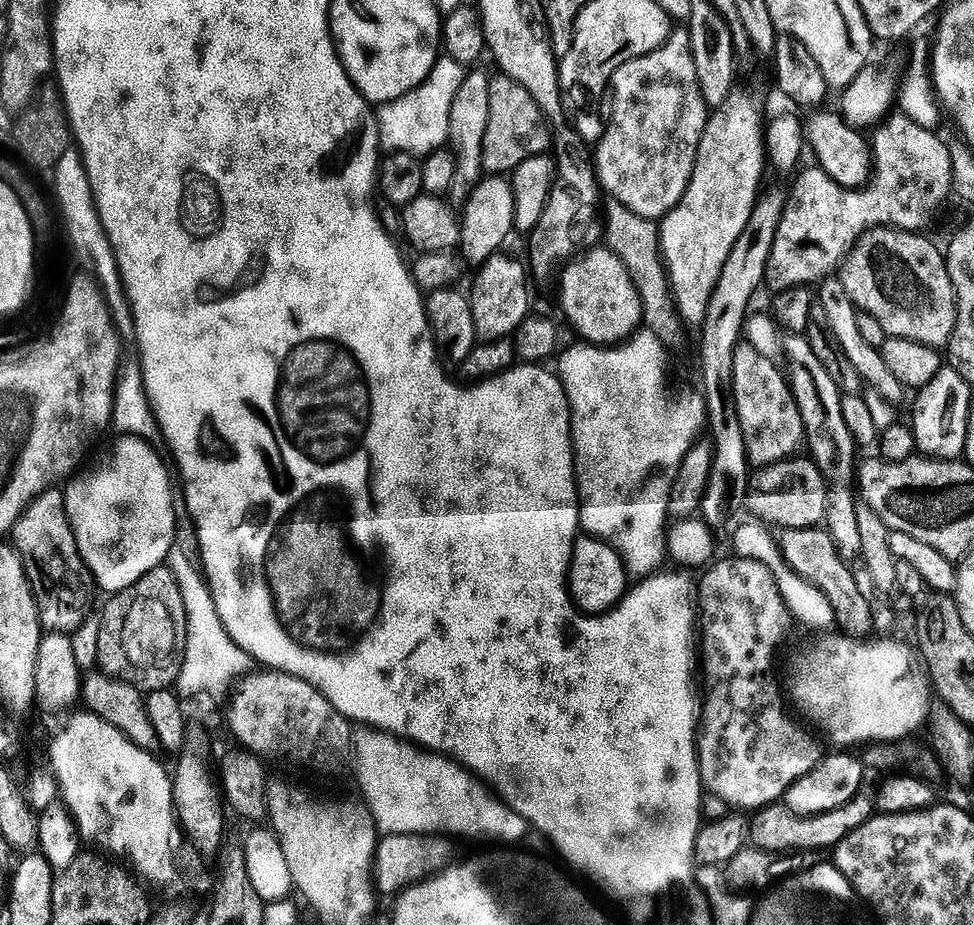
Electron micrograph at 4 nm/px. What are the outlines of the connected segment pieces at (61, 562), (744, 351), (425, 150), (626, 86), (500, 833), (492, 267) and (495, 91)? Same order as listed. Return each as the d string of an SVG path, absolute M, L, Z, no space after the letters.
M59 487L49 488L43 492L18 518L10 533L14 547L24 559L24 569L28 575L28 583L32 586L32 593L36 595L36 605L40 611L40 627L45 633L73 634L83 623L93 615L92 588L94 581L92 573L84 565L84 560L78 550L78 542L74 538L72 523L66 510L64 493Z
M741 342L734 350L734 362L732 370L732 393L736 399L738 410L738 422L742 426L744 445L748 451L748 462L753 469L759 470L766 464L776 464L780 460L787 460L797 455L796 447L805 443L804 423L802 414L796 405L796 399L792 393L789 381L779 372L777 363L770 358L764 358L758 354L754 346L747 342Z
M447 54L437 59L432 72L410 94L389 104L379 105L374 116L375 127L380 129L380 147L389 153L407 152L417 158L425 158L443 149L449 143L450 108L454 96L466 75L465 65L451 60Z
M684 30L673 31L664 44L645 51L642 58L632 58L626 62L626 66L612 75L610 88L612 117L608 120L608 129L600 145L596 150L594 148L595 177L599 187L605 193L608 191L615 203L628 207L644 219L659 221L674 206L678 206L682 194L686 194L700 139L710 115L709 105L700 93L689 33Z
M364 726L361 729L361 732L359 729L354 736L356 780L360 783L361 794L364 795L363 803L371 812L377 829L384 836L439 834L449 838L469 836L472 840L501 840L504 844L516 844L524 835L523 840L529 835L528 821L523 820L499 796L489 791L463 764L435 751L425 750L399 736L393 736L391 732L381 732L371 726Z
M494 255L480 265L470 291L474 330L480 342L509 339L530 316L528 307L532 304L532 296L528 293L529 269L524 264L520 265L514 257L504 255Z
M500 72L491 77L489 86L490 118L483 142L483 169L487 175L504 176L523 160L545 153L550 130L541 108L520 83Z

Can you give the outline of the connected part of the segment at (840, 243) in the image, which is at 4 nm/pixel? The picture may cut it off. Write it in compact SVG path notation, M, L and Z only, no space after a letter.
M892 114L887 117L875 129L875 138L871 141L871 152L874 157L874 173L871 175L870 183L857 190L843 188L838 182L834 181L825 173L821 171L819 167L812 166L808 168L796 181L792 184L792 193L786 196L784 200L784 213L782 214L782 222L778 222L778 230L776 231L776 237L774 238L774 246L770 250L770 258L768 259L768 269L764 275L767 287L772 287L773 293L785 292L786 289L799 288L803 286L812 286L817 282L823 281L826 277L835 273L839 269L840 265L844 263L845 257L848 256L848 251L853 247L857 240L864 235L871 228L877 228L879 226L887 226L891 229L897 229L905 234L920 234L925 231L924 227L935 218L940 212L940 207L948 200L948 195L953 195L953 181L952 181L952 149L948 144L944 145L939 140L937 133L931 128L923 128L918 125L917 122L911 120L910 117L903 114Z

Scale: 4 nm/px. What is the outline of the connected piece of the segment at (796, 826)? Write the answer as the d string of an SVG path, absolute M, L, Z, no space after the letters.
M864 794L855 796L850 802L846 802L846 806L817 816L799 816L782 802L769 804L759 812L751 813L750 823L747 825L747 839L751 847L758 848L765 854L820 852L823 848L835 849L836 845L842 842L842 838L846 838L854 830L858 830L858 826L872 819L874 808L869 797L867 800L866 796Z

